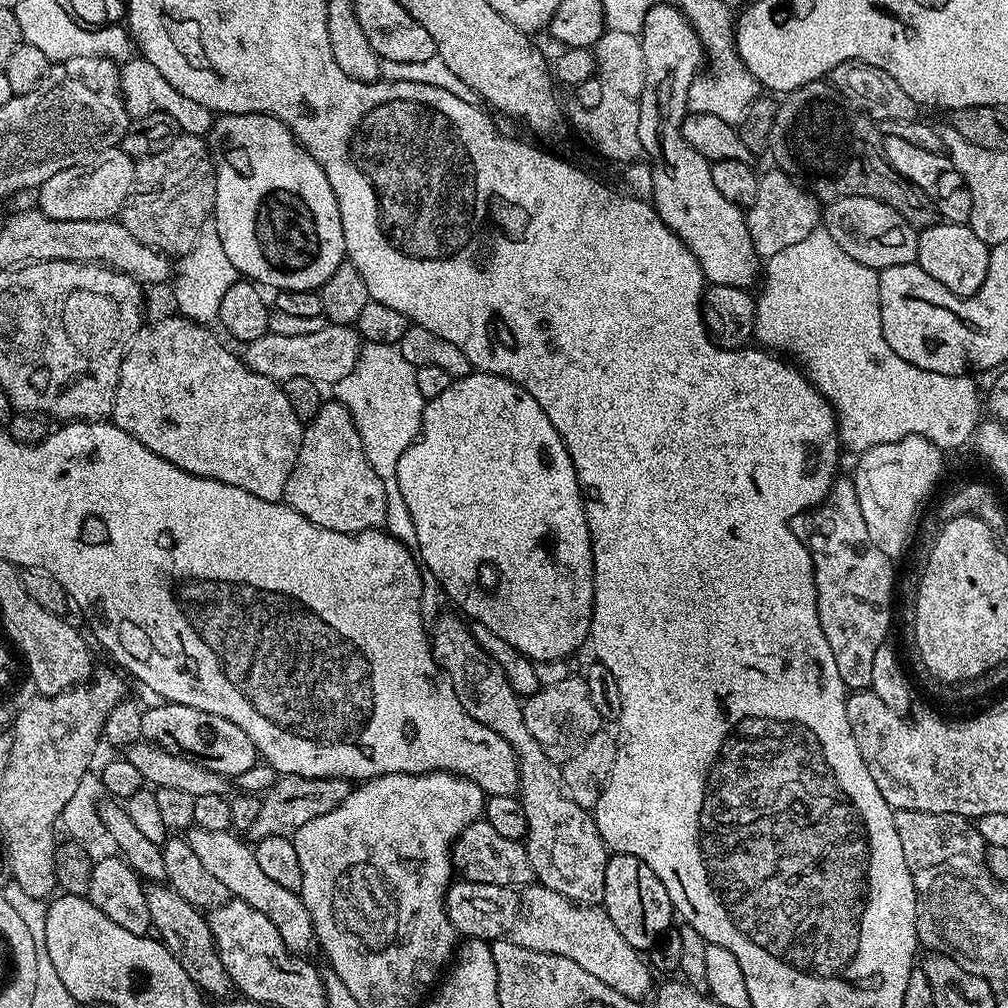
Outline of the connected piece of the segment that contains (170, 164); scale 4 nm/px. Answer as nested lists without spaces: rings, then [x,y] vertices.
[[[180,134],[160,152],[139,157],[135,166],[132,193],[119,219],[138,242],[169,258],[183,258],[216,207],[216,167],[209,145],[199,136]]]

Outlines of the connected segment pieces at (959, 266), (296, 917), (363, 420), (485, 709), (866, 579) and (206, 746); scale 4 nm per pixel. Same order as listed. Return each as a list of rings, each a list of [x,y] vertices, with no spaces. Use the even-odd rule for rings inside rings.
[[[937,222],[929,228],[919,229],[916,263],[922,270],[926,270],[926,274],[930,274],[930,278],[934,278],[934,282],[942,282],[942,286],[946,286],[946,290],[950,290],[955,296],[974,296],[982,282],[986,282],[989,251],[989,245],[984,244],[982,238],[978,238],[978,234],[974,234],[974,230],[967,224]]]
[[[195,826],[189,829],[186,833],[188,845],[194,854],[198,854],[198,858],[202,858],[202,866],[206,866],[206,870],[210,870],[210,874],[214,874],[214,878],[218,878],[218,882],[222,882],[222,886],[226,886],[235,899],[246,902],[254,910],[262,910],[262,914],[274,922],[278,934],[282,934],[282,942],[286,942],[289,952],[304,954],[311,944],[313,947],[312,919],[304,901],[297,893],[286,890],[286,886],[278,886],[278,882],[274,882],[259,868],[251,843],[245,842],[232,830],[202,830]]]
[[[365,343],[360,349],[360,357],[354,366],[354,370],[350,370],[350,374],[346,374],[346,378],[339,380],[334,385],[334,399],[342,406],[346,406],[346,410],[350,412],[350,418],[354,418],[354,426],[358,430],[358,434],[362,438],[362,446],[366,450],[366,462],[370,462],[370,466],[374,470],[374,474],[378,474],[378,478],[382,478],[384,489],[386,490],[386,518],[384,519],[383,527],[388,533],[398,542],[402,542],[407,548],[416,548],[416,531],[414,530],[414,518],[410,518],[410,509],[406,506],[406,501],[402,499],[402,490],[398,490],[398,458],[402,458],[402,454],[415,442],[417,436],[420,435],[420,423],[424,417],[424,405],[426,401],[422,398],[422,394],[418,390],[418,381],[414,379],[416,369],[413,368],[410,362],[406,362],[406,358],[402,358],[399,347],[394,344],[369,344]]]
[[[441,614],[431,625],[432,656],[439,664],[440,669],[444,671],[445,676],[448,677],[448,681],[452,683],[453,690],[458,694],[458,702],[462,702],[466,714],[470,714],[470,718],[482,722],[482,726],[494,730],[494,734],[504,738],[514,750],[520,775],[518,799],[528,823],[526,847],[533,877],[542,887],[562,894],[567,900],[573,900],[575,904],[599,905],[604,898],[604,875],[610,852],[604,839],[598,834],[593,813],[589,809],[578,806],[578,802],[574,802],[568,797],[567,792],[564,791],[564,774],[561,765],[557,761],[546,758],[546,750],[542,750],[542,746],[538,746],[538,742],[534,742],[534,734],[530,734],[530,730],[526,730],[526,718],[521,697],[517,696],[516,691],[510,686],[510,682],[506,682],[506,674],[494,662],[494,658],[490,658],[490,654],[486,654],[483,646],[476,641],[475,631],[459,615],[456,616]]]
[[[837,479],[829,490],[828,497],[818,505],[811,516],[812,528],[816,532],[806,536],[806,543],[809,552],[812,553],[812,569],[818,598],[818,622],[822,622],[822,634],[826,634],[830,650],[834,650],[834,662],[838,662],[838,674],[842,674],[844,687],[849,690],[864,690],[870,685],[870,669],[874,662],[874,654],[878,654],[880,647],[889,639],[888,627],[892,624],[892,618],[894,622],[894,564],[886,554],[882,554],[882,550],[878,550],[878,546],[874,546],[874,542],[870,542],[870,534],[862,518],[862,506],[858,506],[856,485],[851,479]]]
[[[161,702],[142,711],[142,737],[147,743],[156,744],[170,754],[185,756],[206,770],[214,770],[226,778],[235,778],[258,762],[258,753],[250,734],[242,726],[234,726],[218,714],[206,714],[206,710],[194,710],[194,706],[182,706]]]

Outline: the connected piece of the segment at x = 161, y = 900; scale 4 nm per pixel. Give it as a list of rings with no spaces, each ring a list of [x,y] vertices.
[[[164,882],[145,883],[144,893],[146,894],[146,910],[150,910],[155,935],[167,946],[170,954],[178,958],[178,966],[182,966],[182,970],[190,974],[193,982],[200,987],[201,993],[209,997],[210,995],[220,996],[219,998],[227,997],[233,991],[234,985],[230,974],[226,974],[222,966],[216,949],[216,940],[212,936],[205,913],[195,908],[190,902],[186,902],[182,894],[178,894]]]

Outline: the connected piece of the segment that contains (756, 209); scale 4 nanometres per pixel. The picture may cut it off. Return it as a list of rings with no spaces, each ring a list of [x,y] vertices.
[[[771,171],[760,176],[756,202],[746,212],[754,250],[762,258],[778,254],[778,250],[786,250],[786,246],[794,246],[794,242],[802,242],[806,234],[822,224],[821,201],[803,183],[795,184],[789,173]]]

